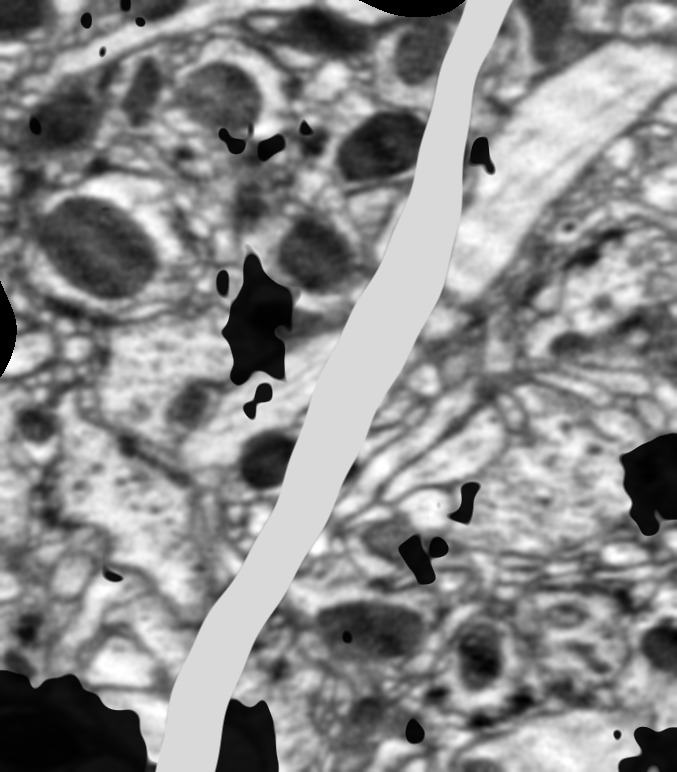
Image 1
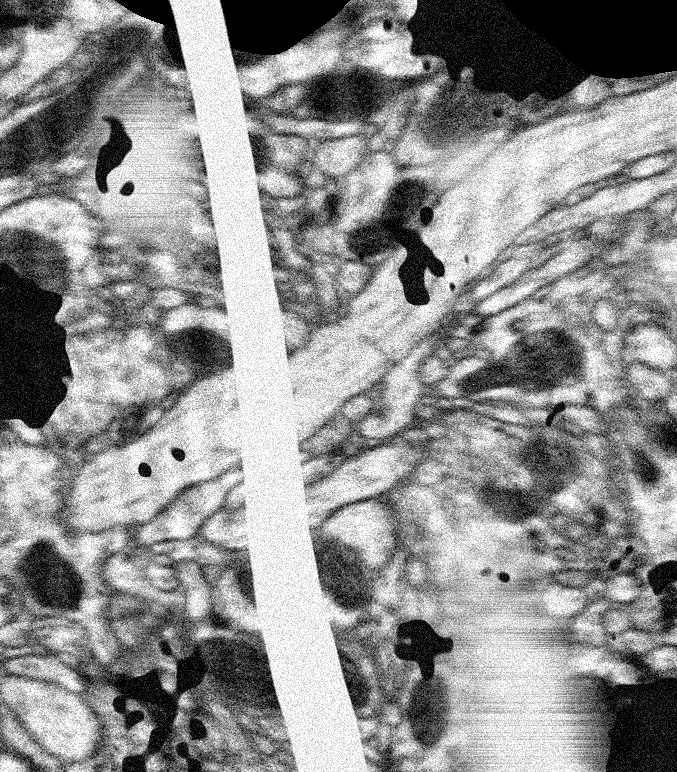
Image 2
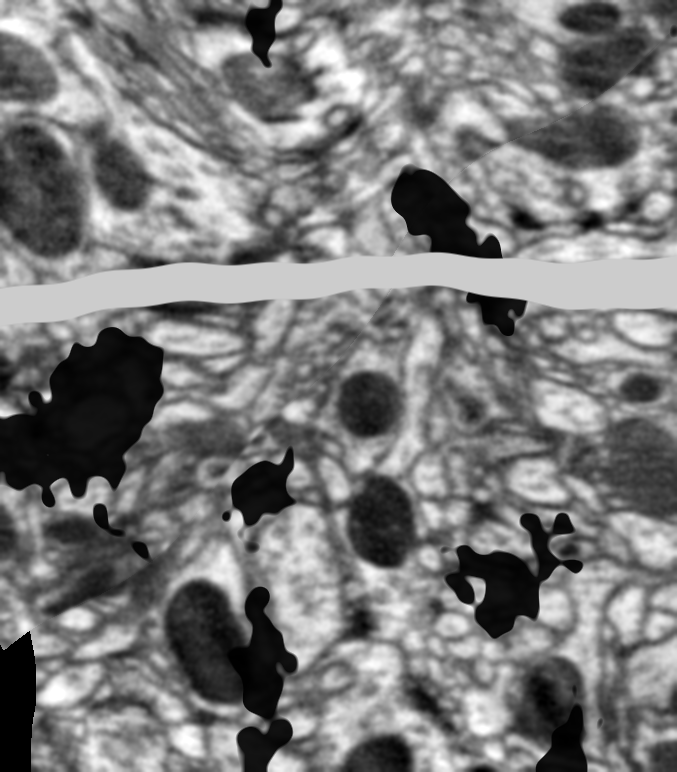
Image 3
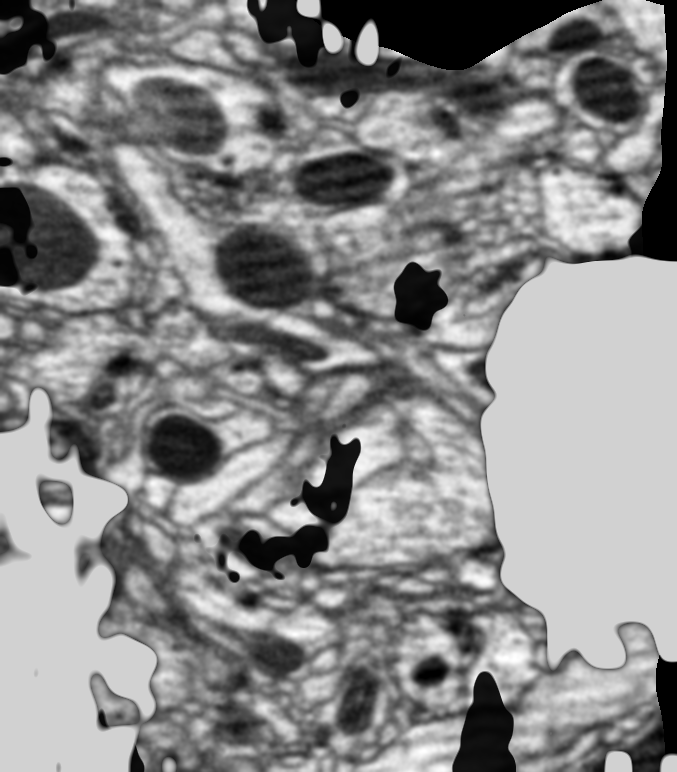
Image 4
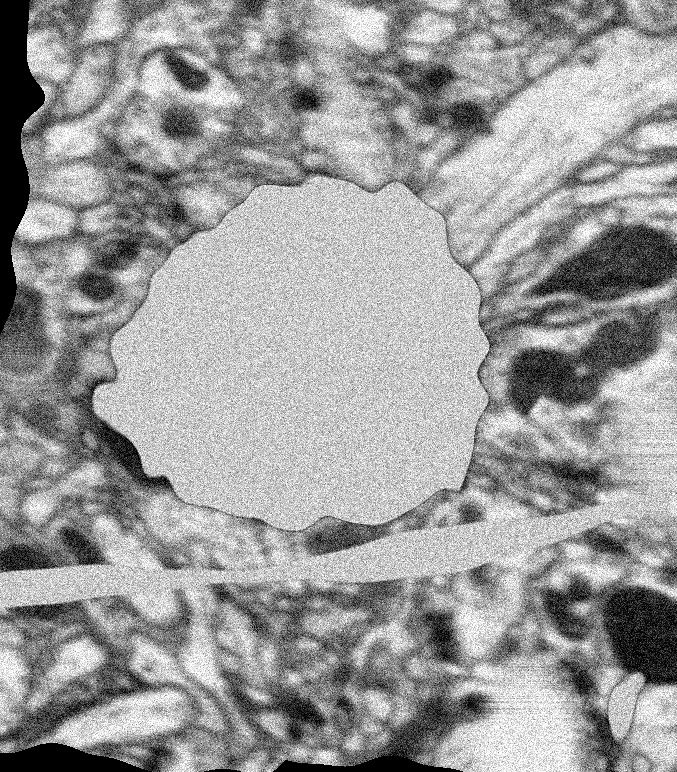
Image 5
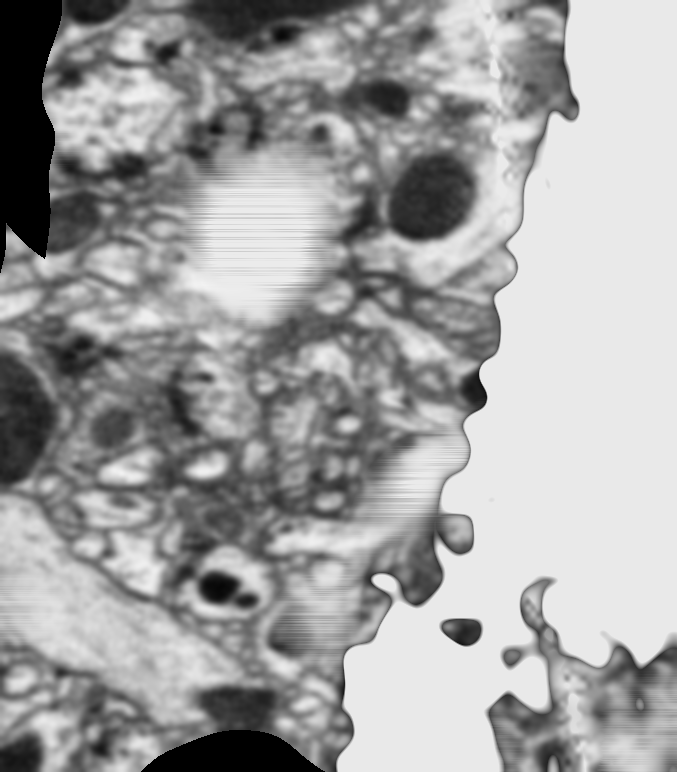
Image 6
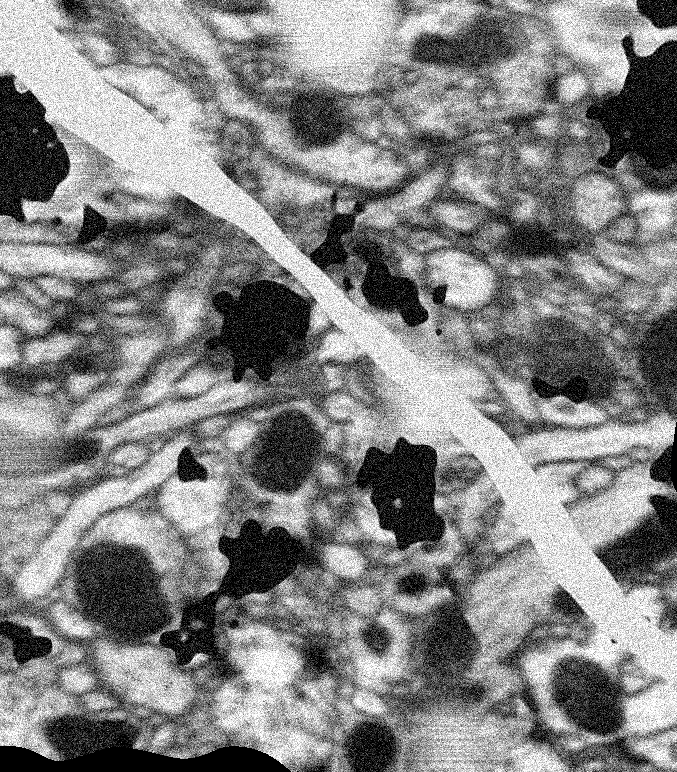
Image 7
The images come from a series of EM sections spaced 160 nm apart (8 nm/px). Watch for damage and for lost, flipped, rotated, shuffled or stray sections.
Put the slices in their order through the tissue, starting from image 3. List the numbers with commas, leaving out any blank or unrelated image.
3, 7, 6, 4, 1, 2, 5

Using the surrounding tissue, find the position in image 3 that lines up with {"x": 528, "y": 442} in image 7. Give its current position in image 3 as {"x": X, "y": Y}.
{"x": 608, "y": 568}

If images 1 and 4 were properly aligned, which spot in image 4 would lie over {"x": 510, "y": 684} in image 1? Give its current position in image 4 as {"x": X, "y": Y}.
{"x": 381, "y": 707}

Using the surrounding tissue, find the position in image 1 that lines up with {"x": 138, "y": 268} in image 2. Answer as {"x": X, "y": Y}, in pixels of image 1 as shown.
{"x": 202, "y": 239}

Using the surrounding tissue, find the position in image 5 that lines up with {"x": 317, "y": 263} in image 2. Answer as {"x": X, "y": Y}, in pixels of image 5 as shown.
{"x": 414, "y": 126}

